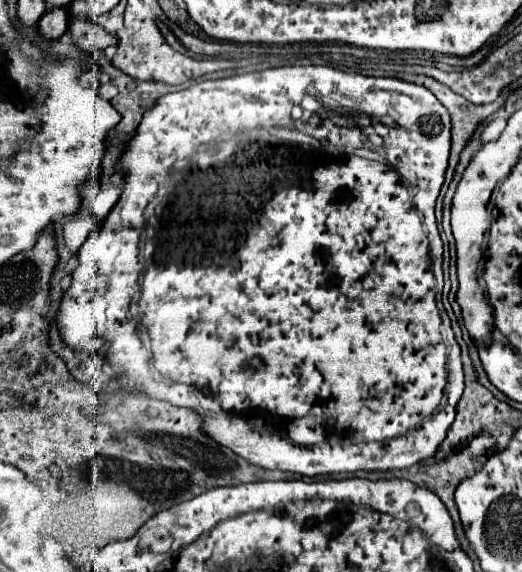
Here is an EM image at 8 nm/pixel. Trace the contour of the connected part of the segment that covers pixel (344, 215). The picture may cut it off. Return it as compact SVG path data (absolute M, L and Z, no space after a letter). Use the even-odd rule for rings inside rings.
M310 65L310 66L284 66L284 67L280 67L280 68L268 68L268 70L262 70L262 72L250 72L250 74L240 74L240 75L235 75L235 76L230 76L230 77L227 77L227 78L222 78L222 80L204 80L204 82L198 82L198 84L192 84L192 86L190 86L190 88L184 88L184 90L178 90L178 92L170 92L170 94L164 94L164 96L160 96L160 98L158 98L158 100L156 100L156 102L154 102L154 106L152 106L152 108L150 108L150 110L148 110L148 112L146 112L146 114L144 114L144 116L142 116L142 122L140 122L140 124L138 124L138 128L136 128L136 134L134 134L134 136L132 136L132 138L130 138L130 140L128 140L128 144L126 144L126 148L124 148L124 154L122 154L122 156L120 156L120 160L118 160L118 166L120 166L120 168L122 168L122 172L124 172L124 188L122 188L122 192L120 192L120 198L118 198L118 202L116 202L116 204L114 204L114 208L112 208L112 210L110 210L110 214L108 214L108 216L106 216L106 220L104 220L104 224L102 224L102 228L100 228L100 227L96 227L96 228L95 228L95 229L94 229L94 230L93 230L93 231L92 231L92 232L91 232L91 233L90 233L90 236L88 236L88 238L86 238L86 242L84 242L84 244L82 244L82 246L80 246L80 250L78 250L78 266L76 266L76 270L74 270L74 272L72 272L72 282L70 282L70 288L68 288L68 290L66 290L66 292L64 292L64 296L62 296L62 302L60 302L60 308L58 308L58 316L56 316L56 324L58 324L58 330L60 330L60 336L62 336L62 340L64 340L64 342L66 342L66 346L68 346L68 348L72 348L72 350L74 350L74 352L80 352L80 350L86 350L86 352L88 352L88 354L90 354L90 356L96 356L96 352L94 352L94 346L92 346L92 340L94 340L94 338L102 338L102 340L104 340L104 342L106 342L106 344L110 344L110 346L108 346L108 352L106 352L106 360L108 360L108 364L110 364L110 366L120 366L120 374L118 374L118 384L120 384L120 388L122 388L122 390L124 390L124 392L128 392L128 386L132 386L132 388L130 388L130 390L132 390L132 392L134 392L134 386L136 386L136 394L146 394L146 395L148 395L148 396L150 396L150 397L152 397L152 400L168 400L168 402L170 402L170 404L176 404L176 406L186 406L186 408L192 408L192 410L196 410L196 412L198 412L198 414L200 414L200 416L202 416L202 432L204 432L204 434L206 434L206 436L208 436L208 438L212 438L212 440L214 440L214 442L218 442L218 444L220 444L220 446L224 446L224 448L230 448L230 450L232 450L232 452L234 452L234 454L236 454L236 456L240 456L240 458L244 458L244 460L246 460L246 462L254 462L254 464L256 464L256 466L260 466L260 468L268 468L268 470L284 470L284 472L298 472L298 474L304 474L304 476L320 476L320 474L338 474L338 472L358 472L358 470L368 470L368 472L378 472L378 470L380 470L380 472L386 472L386 470L402 470L402 468L410 468L410 466L414 466L414 464L418 464L418 462L420 462L420 460L424 460L424 458L428 458L428 456L432 456L432 454L436 454L436 450L438 450L438 446L440 446L440 444L442 444L442 442L444 442L444 438L446 438L446 432L448 432L448 428L450 428L450 424L452 424L452 422L454 422L454 414L456 414L456 404L458 404L458 400L460 400L460 396L462 396L462 390L464 390L464 374L462 374L462 364L460 364L460 360L458 360L458 350L456 350L456 358L450 358L450 346L448 346L448 344L446 344L446 342L442 342L442 340L444 340L444 338L442 338L442 316L440 316L440 310L438 310L438 300L436 300L436 294L438 294L438 278L436 278L436 270L440 270L440 264L442 264L442 240L440 240L440 236L438 236L438 228L436 228L436 218L434 218L434 206L436 206L436 198L438 198L438 194L440 194L440 188L442 188L442 182L444 182L444 172L446 172L446 168L448 168L448 156L450 156L450 146L452 146L452 144L450 144L450 130L452 130L452 124L450 124L450 114L448 114L448 110L446 110L446 108L444 108L444 106L442 106L442 104L440 104L440 102L438 102L438 98L436 98L436 96L432 96L432 94L430 94L430 92L428 92L428 90L426 90L426 88L424 88L424 86L418 86L418 84L412 84L412 82L404 82L404 80L398 80L398 78L374 78L374 76L365 76L365 75L362 75L362 74L360 74L360 73L355 73L355 72L342 72L342 70L334 70L334 68L330 68L330 66L314 66L314 65ZM312 98L332 98L332 100L336 100L336 102L338 102L338 106L340 106L340 108L342 108L342 110L356 110L356 112L364 112L364 114L368 114L368 116L374 116L374 118L378 118L378 120L380 120L380 122L384 122L384 124L386 124L386 126L388 126L388 128L390 128L390 134L388 134L388 138L386 138L386 140L384 140L384 150L380 150L380 158L376 158L376 160L370 160L370 158L362 158L362 156L356 156L356 154L352 154L352 156L348 156L348 154L344 154L344 152L328 152L328 150L324 150L324 148L322 148L322 144L320 144L320 142L318 142L318 140L319 140L319 141L321 141L321 142L322 142L322 143L325 143L325 142L327 142L327 143L329 143L329 144L330 144L330 145L332 145L332 138L333 138L333 133L334 133L334 131L329 131L329 126L332 126L332 125L329 125L329 124L333 124L333 123L326 123L326 122L325 122L325 123L324 123L324 121L323 121L323 119L324 119L324 118L325 118L325 119L327 119L327 118L329 118L329 116L330 116L330 113L329 113L329 112L326 112L326 111L325 111L325 110L324 110L324 108L323 108L323 107L321 107L321 106L320 106L320 104L319 104L319 106L318 106L318 108L317 108L317 105L315 105L315 107L314 107L314 108L313 108L313 105L312 105ZM292 120L317 120L317 135L316 135L316 136L315 136L315 138L316 138L316 139L318 139L318 140L312 140L312 144L308 144L308 142L286 142L286 140L280 140L280 138L278 138L278 134L270 134L270 132L264 132L264 130L258 130L258 132L256 132L256 130L254 130L254 132L250 132L250 128L272 128L272 126L280 126L280 127L289 127L289 122L290 122L290 121L292 121ZM228 130L248 130L248 132L242 132L242 134L238 134L238 136L236 136L236 138L234 138L234 140L236 140L236 142L234 142L234 144L228 144L228 150L226 150L226 152L222 152L222 154L216 154L216 152L214 152L214 158L210 158L210 154L206 154L206 156L208 156L208 162L206 162L206 156L204 156L204 158L200 158L200 154L198 154L198 156L196 156L196 158L192 158L192 152L196 152L196 146L198 146L198 144L200 144L200 142L210 142L210 140L216 140L216 138L218 138L218 132L228 132ZM186 156L191 156L191 158L188 158L188 162L186 162L186 166L184 166L184 170L182 170L182 172L176 172L176 176L174 176L174 190L172 190L172 194L170 194L170 198L168 198L168 202L166 202L166 204L164 204L164 222L158 222L158 226L156 226L156 232L154 232L154 236L152 236L152 248L148 248L148 252L146 252L146 264L144 264L144 274L143 274L143 272L142 272L142 269L143 269L143 266L142 266L142 264L141 264L141 262L140 262L140 260L139 260L139 259L137 259L137 258L138 258L138 256L139 256L139 253L140 253L140 251L141 251L141 249L142 249L142 246L143 246L143 245L141 245L141 240L140 240L140 235L141 235L141 232L142 232L142 229L144 229L144 228L145 228L145 225L146 225L146 222L147 222L147 220L146 220L146 219L145 219L145 218L144 218L144 208L146 208L146 206L148 206L148 202L150 202L150 200L152 200L152 198L154 198L154 196L156 196L156 192L158 192L158 188L160 188L160 184L162 184L162 182L164 182L164 178L166 178L166 176L168 176L168 172L170 172L170 170L172 170L172 166L174 166L174 162L176 162L176 160L180 160L180 158L186 158ZM382 158L388 158L388 166L384 166L384 162L382 162ZM110 230L116 230L116 236L110 236Z

